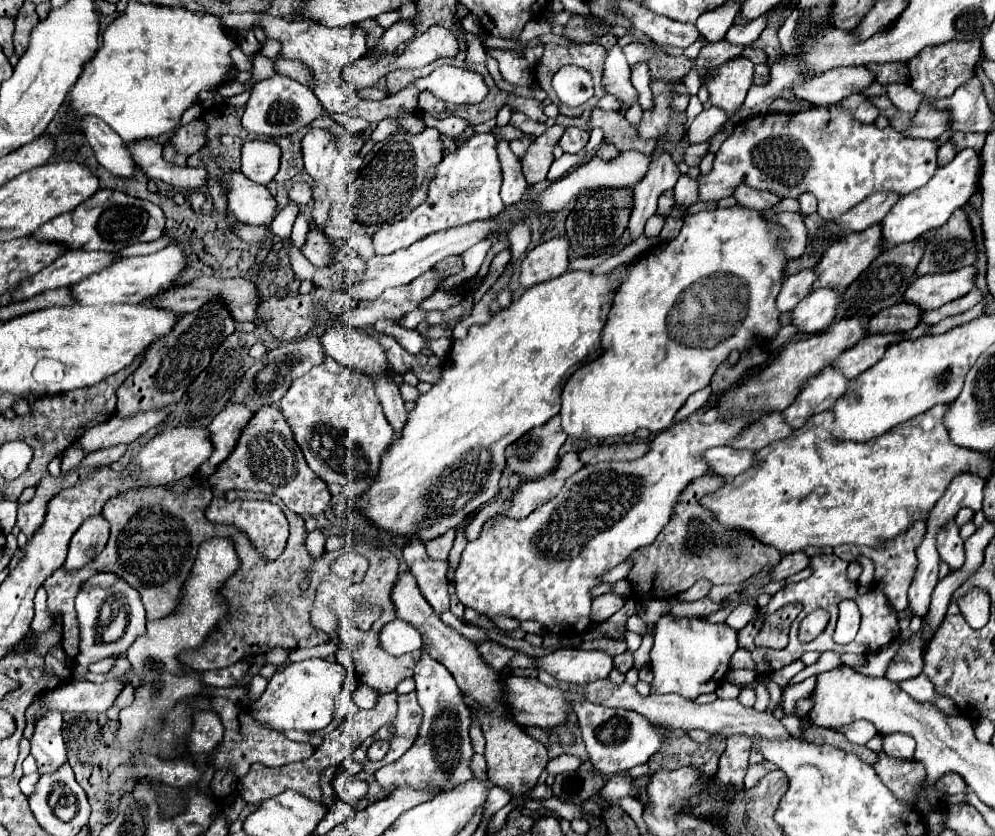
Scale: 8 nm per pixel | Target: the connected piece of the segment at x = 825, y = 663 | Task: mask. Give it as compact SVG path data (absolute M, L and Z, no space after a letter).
M834 651L822 653L819 660L817 660L813 666L807 666L807 668L801 670L799 674L795 674L789 684L799 684L799 682L803 682L805 678L809 678L809 676L813 676L813 674L821 674L821 672L838 667L841 665L841 656L841 654Z

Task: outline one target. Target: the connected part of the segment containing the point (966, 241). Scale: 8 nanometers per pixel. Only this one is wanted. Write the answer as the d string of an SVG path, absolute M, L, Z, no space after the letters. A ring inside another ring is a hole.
M963 210L953 212L947 224L927 232L925 252L915 268L917 276L953 272L971 266L977 258L975 238Z

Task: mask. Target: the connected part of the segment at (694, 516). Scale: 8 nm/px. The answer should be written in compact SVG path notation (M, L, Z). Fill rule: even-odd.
M707 474L687 484L679 494L679 502L673 506L669 524L659 532L657 540L633 552L635 566L627 574L627 582L643 600L677 596L679 592L689 590L699 578L705 578L711 584L739 584L761 572L765 566L773 568L779 564L783 554L777 548L759 544L753 536L747 536L747 532L729 532L721 528L711 512L699 506L699 500L705 494L723 484L725 480Z

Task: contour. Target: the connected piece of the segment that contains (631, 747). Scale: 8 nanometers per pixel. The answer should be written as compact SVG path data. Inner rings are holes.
M539 672L539 682L547 684L547 686L557 686L565 692L567 702L571 704L573 712L577 714L577 726L583 734L591 764L603 776L615 776L615 774L621 774L637 764L645 764L659 750L663 732L669 732L667 728L659 728L659 726L647 722L637 712L627 712L621 708L607 708L607 706L587 702L587 700L583 700L579 686L575 686L571 682L557 680L557 678L549 676L547 672Z

